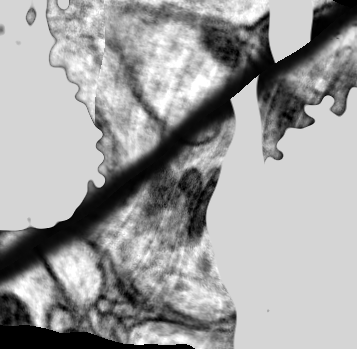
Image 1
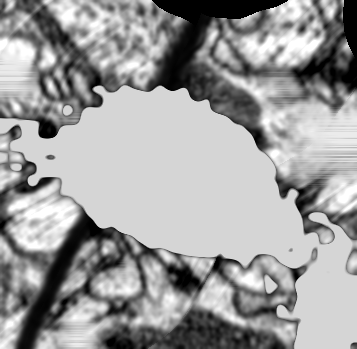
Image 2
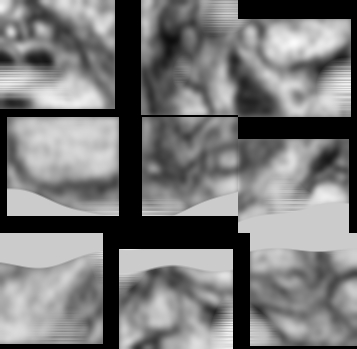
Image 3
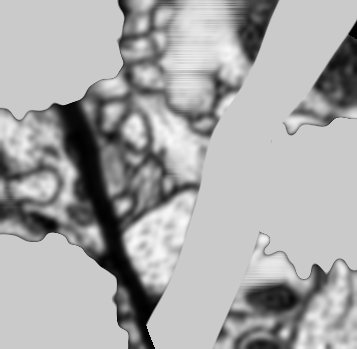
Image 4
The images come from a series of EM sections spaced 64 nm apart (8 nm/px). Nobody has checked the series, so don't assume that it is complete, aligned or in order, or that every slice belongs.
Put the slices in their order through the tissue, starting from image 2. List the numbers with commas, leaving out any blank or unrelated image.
2, 3, 1, 4

